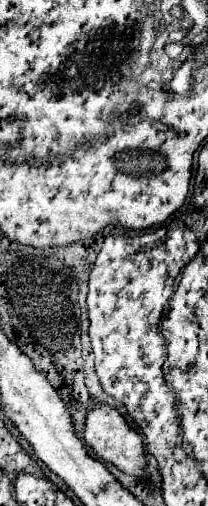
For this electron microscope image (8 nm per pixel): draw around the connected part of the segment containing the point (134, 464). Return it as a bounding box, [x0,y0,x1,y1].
[83,400,145,476]

